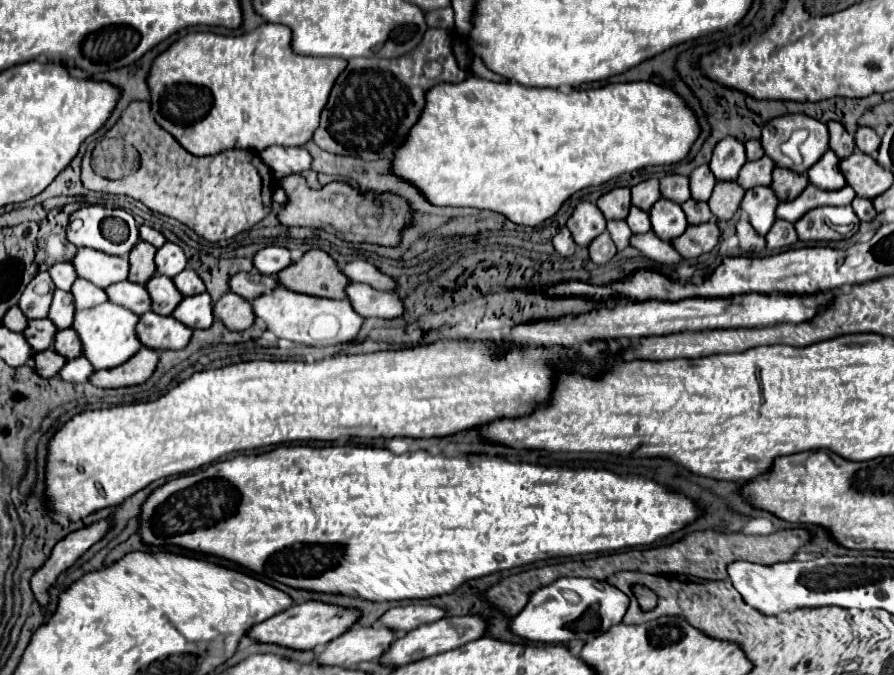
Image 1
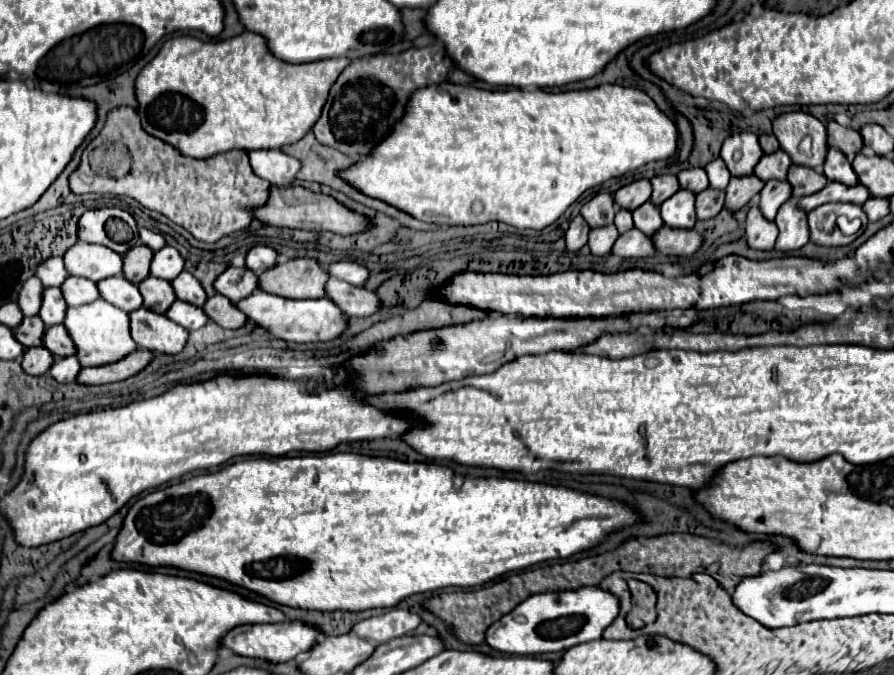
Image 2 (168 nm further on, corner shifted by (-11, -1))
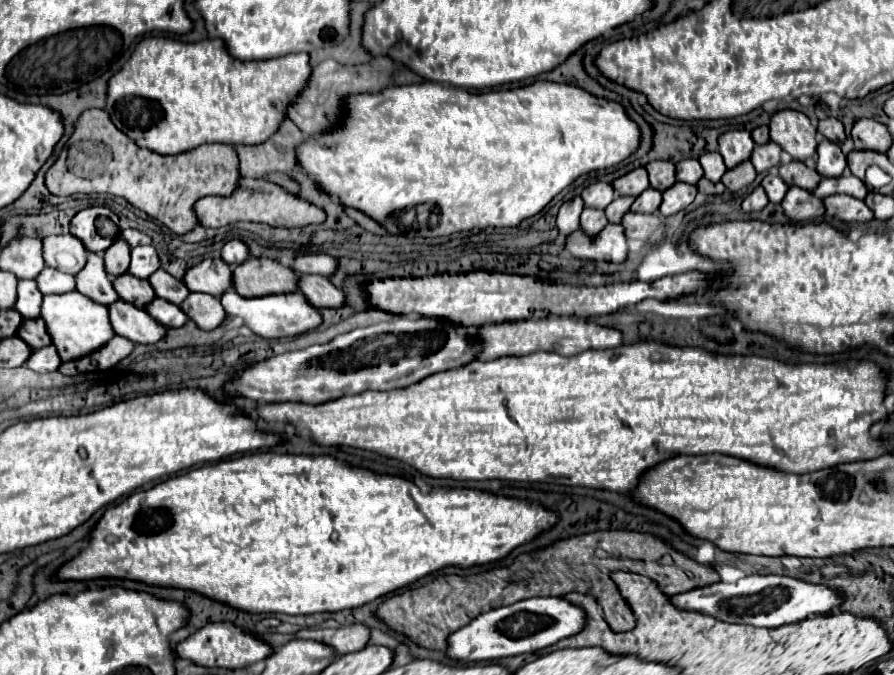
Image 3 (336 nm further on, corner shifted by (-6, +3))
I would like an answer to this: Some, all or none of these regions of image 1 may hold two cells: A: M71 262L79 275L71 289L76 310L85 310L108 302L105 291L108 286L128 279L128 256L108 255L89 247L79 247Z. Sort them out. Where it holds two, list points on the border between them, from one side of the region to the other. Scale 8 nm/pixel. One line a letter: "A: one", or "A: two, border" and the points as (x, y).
A: two, border (79, 278), (86, 278), (105, 289)

